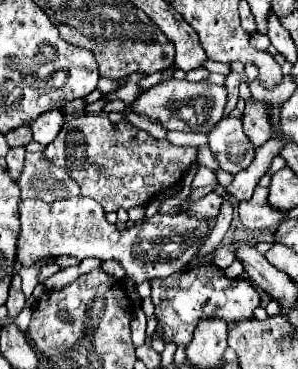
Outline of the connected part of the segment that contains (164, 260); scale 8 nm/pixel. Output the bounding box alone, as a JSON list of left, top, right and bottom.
[17,197,207,285]

